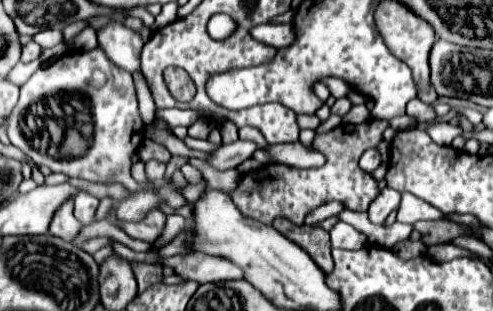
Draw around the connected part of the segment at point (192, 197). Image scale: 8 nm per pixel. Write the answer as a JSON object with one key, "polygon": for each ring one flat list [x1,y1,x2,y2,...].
{"polygon":[[204,181,196,185,188,184,181,192,181,195,187,199,188,202,194,202,203,195,206,188,207,185]]}

